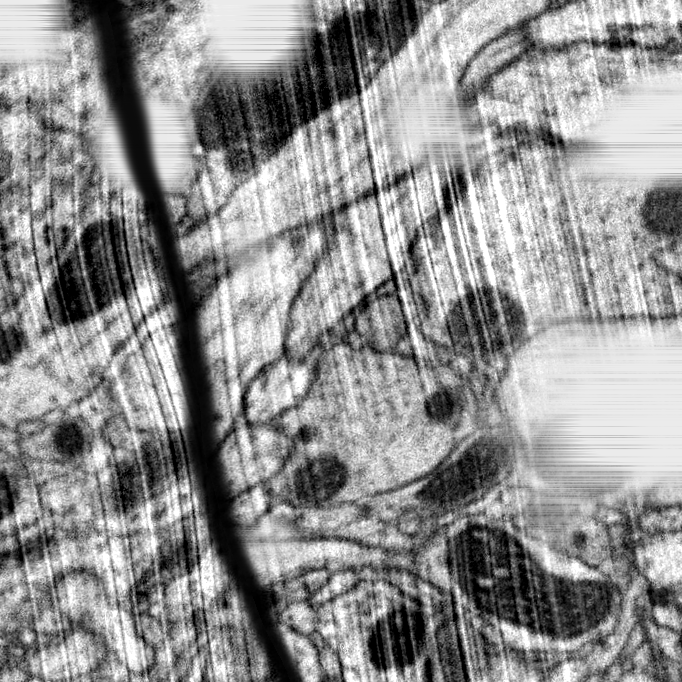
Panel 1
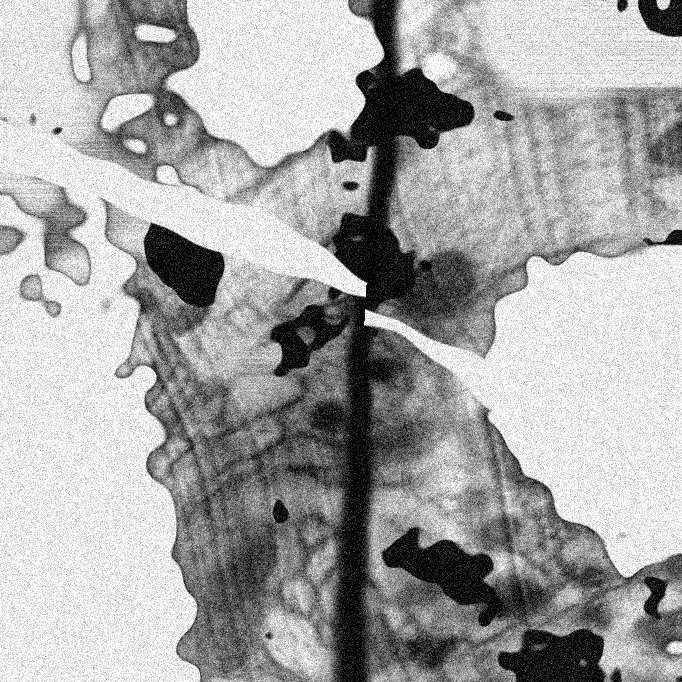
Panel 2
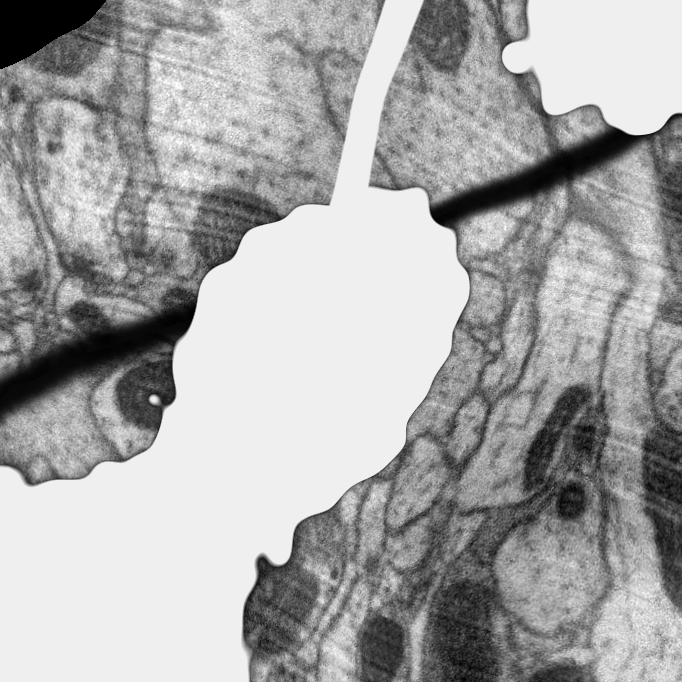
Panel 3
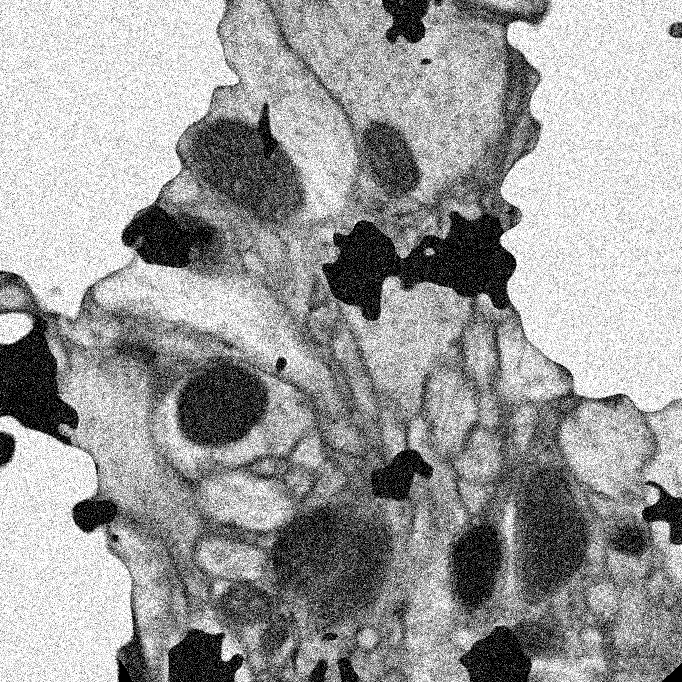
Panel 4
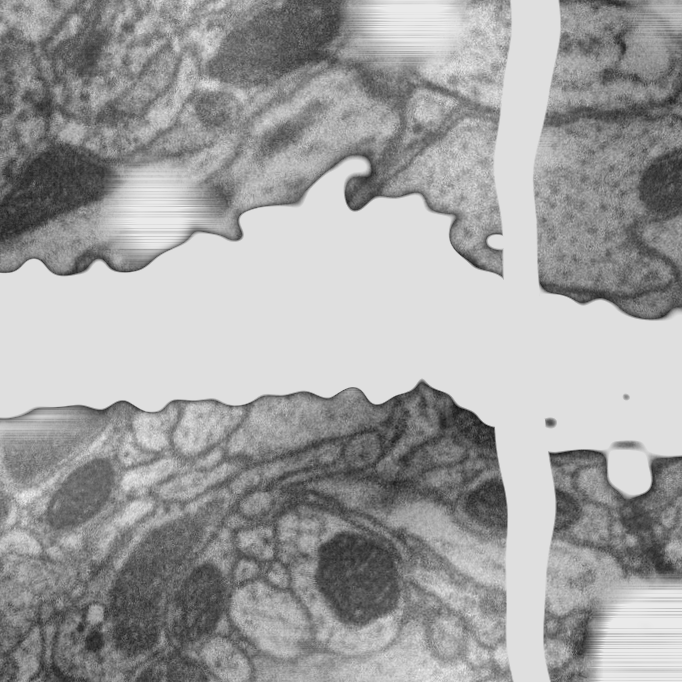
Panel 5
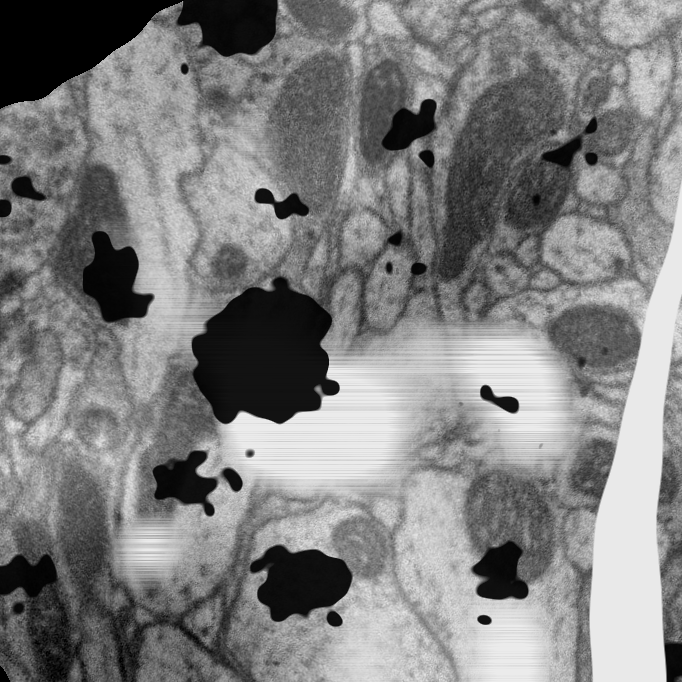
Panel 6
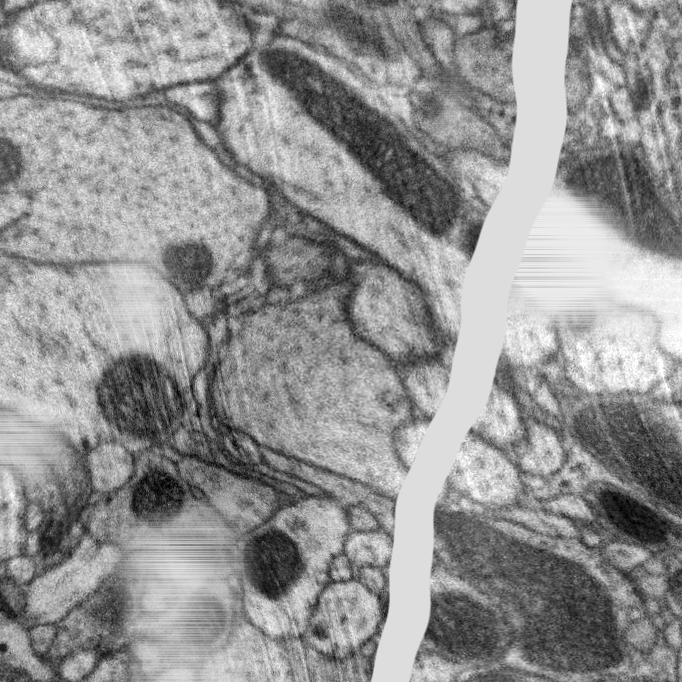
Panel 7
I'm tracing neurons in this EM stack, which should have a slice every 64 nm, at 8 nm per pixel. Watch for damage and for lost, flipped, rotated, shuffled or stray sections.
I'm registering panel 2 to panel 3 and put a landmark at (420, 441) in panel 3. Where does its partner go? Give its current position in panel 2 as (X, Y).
(296, 390)

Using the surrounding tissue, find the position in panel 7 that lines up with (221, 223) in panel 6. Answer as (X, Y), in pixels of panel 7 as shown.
(609, 326)

